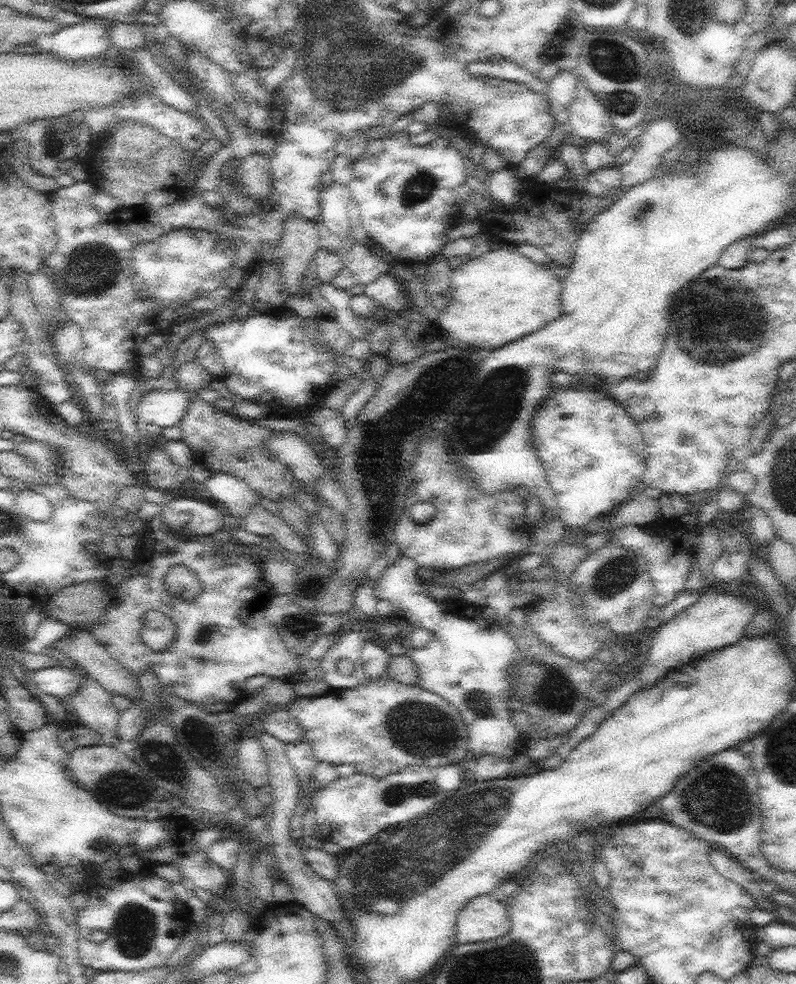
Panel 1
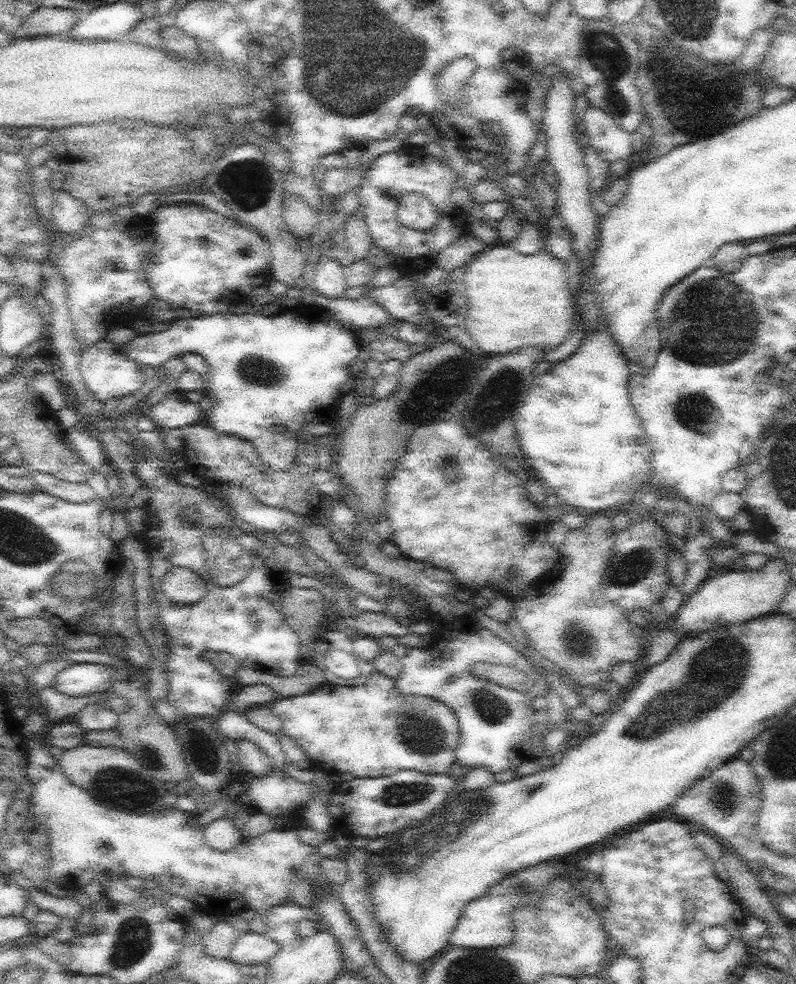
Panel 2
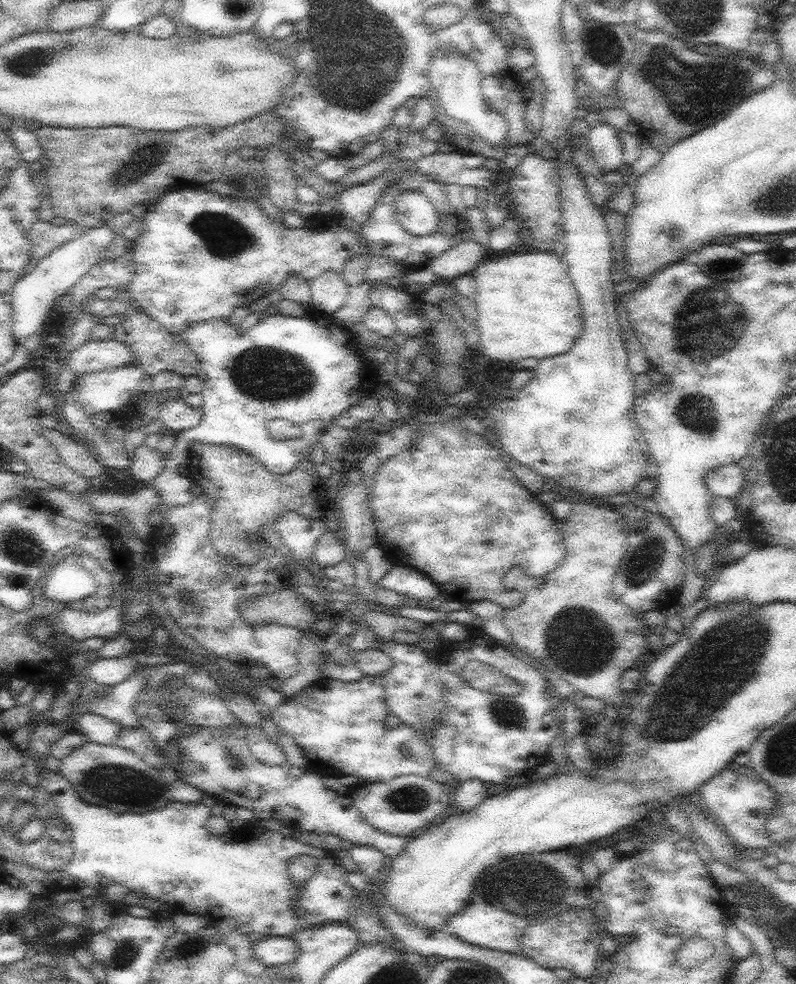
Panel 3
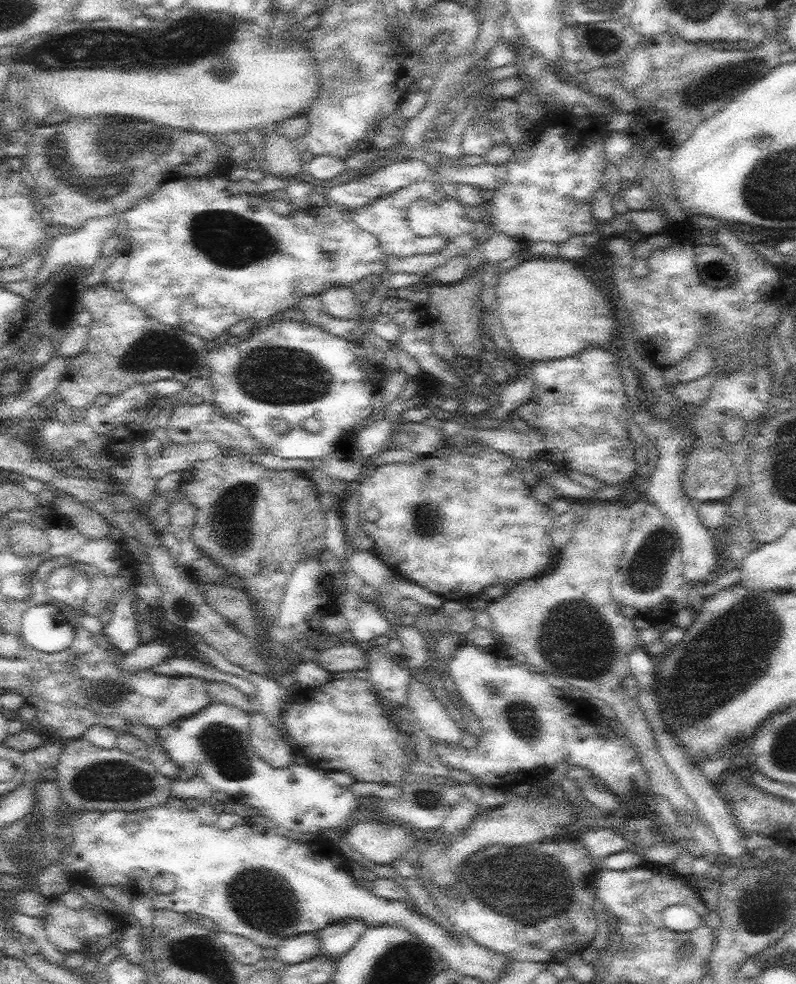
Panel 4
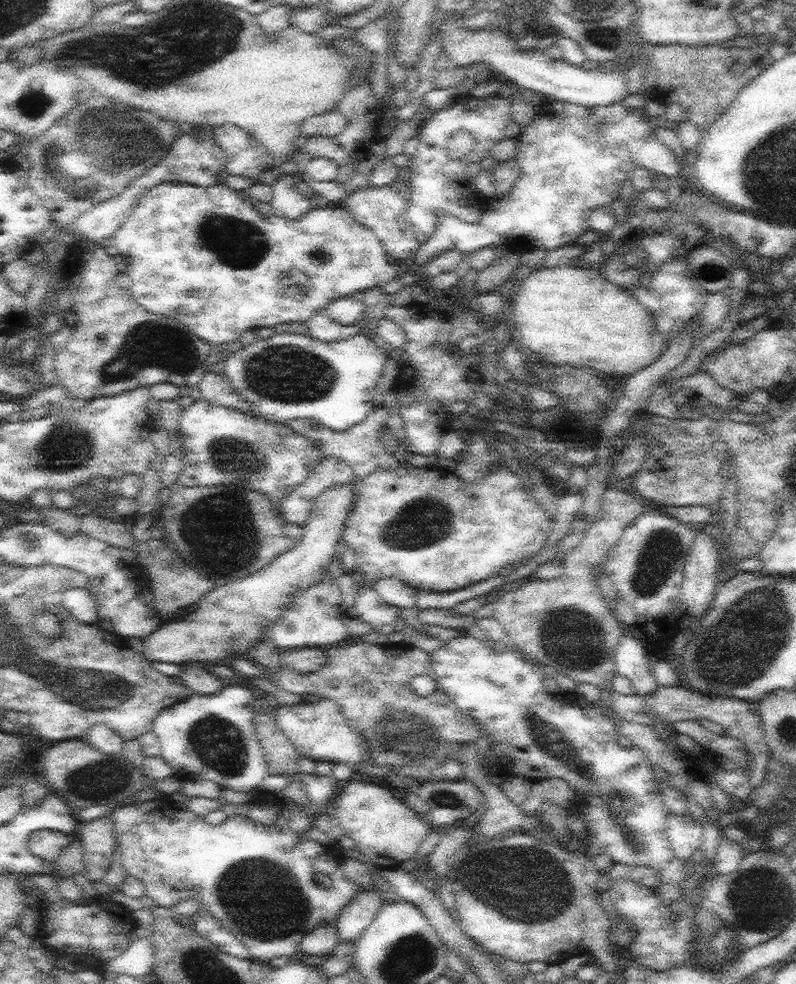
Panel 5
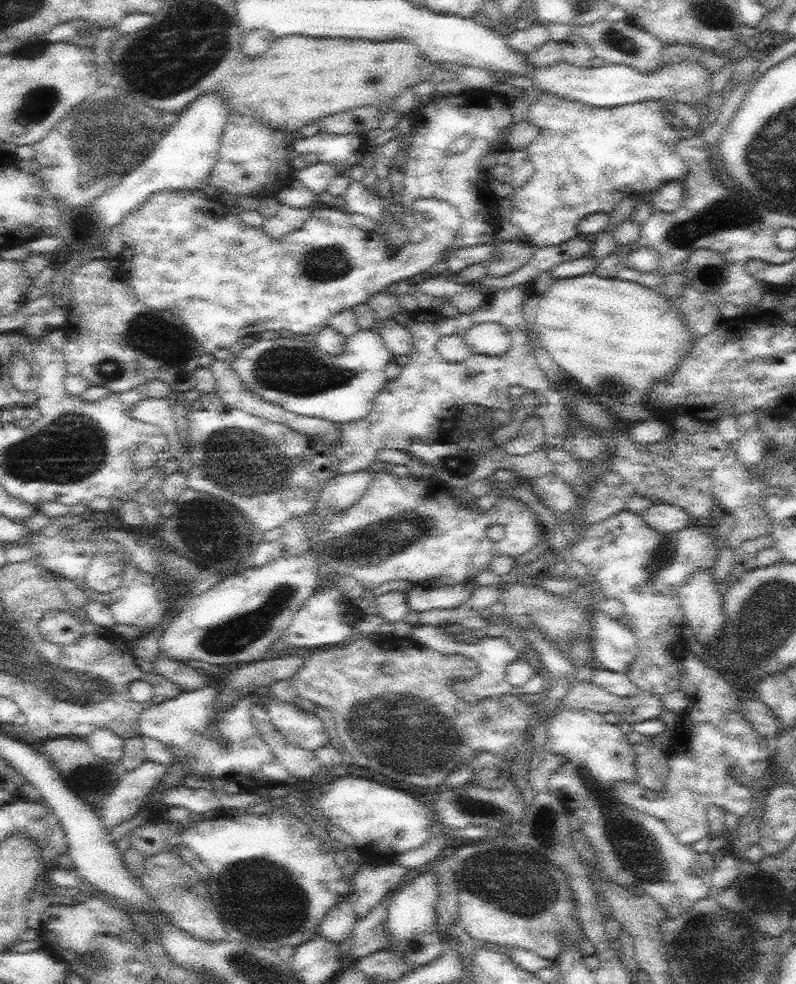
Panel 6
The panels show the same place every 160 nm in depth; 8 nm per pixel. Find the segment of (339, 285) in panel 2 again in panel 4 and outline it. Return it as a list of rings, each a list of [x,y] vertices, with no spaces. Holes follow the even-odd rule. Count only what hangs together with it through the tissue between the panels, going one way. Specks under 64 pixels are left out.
[[[350,286],[329,288],[326,292],[321,292],[320,296],[327,313],[333,318],[352,320],[361,315],[360,299]]]

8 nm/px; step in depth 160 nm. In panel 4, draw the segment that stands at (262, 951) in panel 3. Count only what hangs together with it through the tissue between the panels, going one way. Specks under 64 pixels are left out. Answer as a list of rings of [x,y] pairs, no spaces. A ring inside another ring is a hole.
[[[318,933],[299,934],[283,940],[277,949],[278,956],[286,965],[298,964],[314,958],[321,952],[321,938]]]

